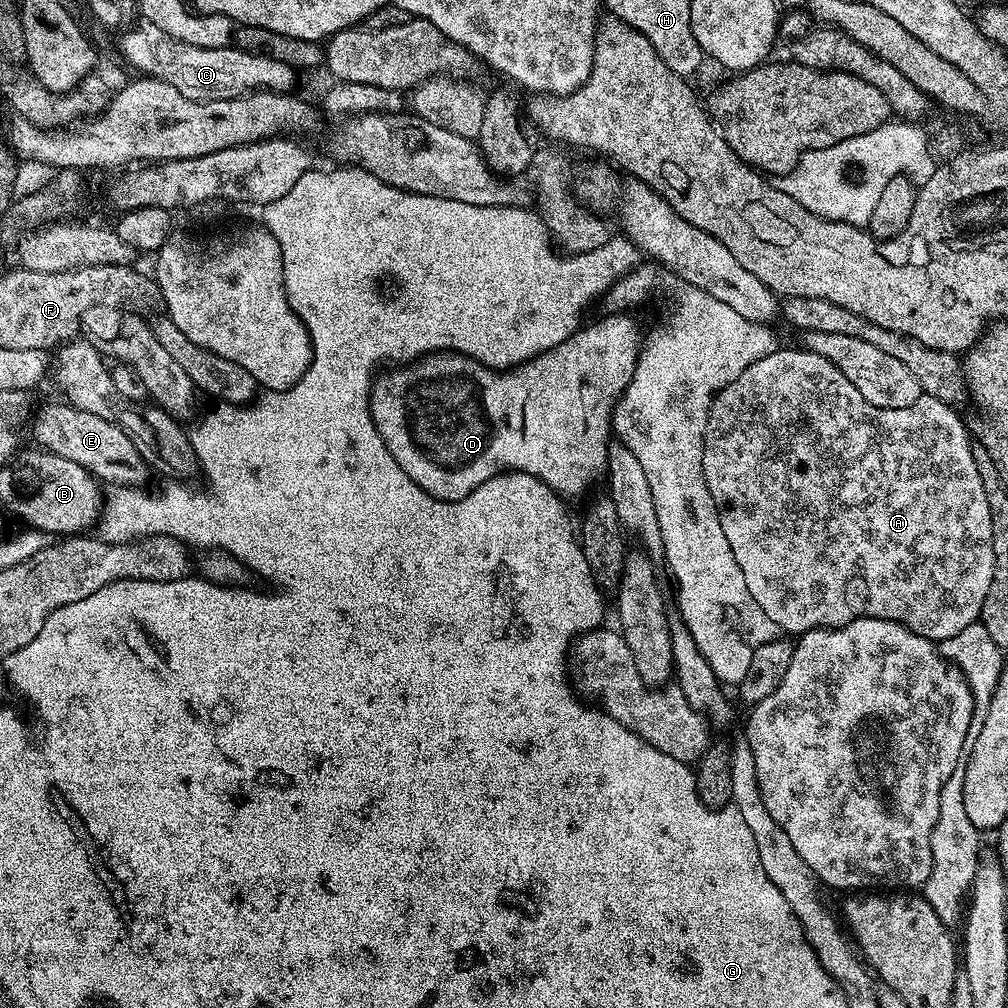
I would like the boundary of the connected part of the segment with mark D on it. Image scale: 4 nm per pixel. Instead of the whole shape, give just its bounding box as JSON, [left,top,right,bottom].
[372,315,642,500]

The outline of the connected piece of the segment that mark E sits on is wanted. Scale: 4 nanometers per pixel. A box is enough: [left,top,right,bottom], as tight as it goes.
[31,402,145,488]

